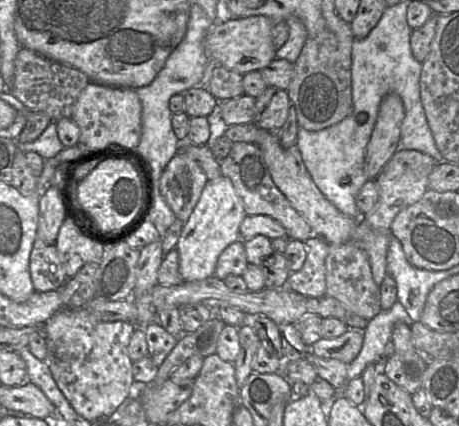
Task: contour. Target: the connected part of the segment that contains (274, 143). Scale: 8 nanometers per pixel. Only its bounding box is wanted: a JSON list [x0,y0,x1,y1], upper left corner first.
[258,132,392,286]

